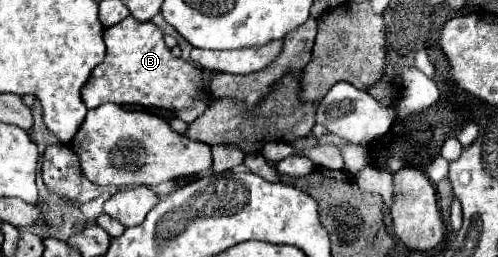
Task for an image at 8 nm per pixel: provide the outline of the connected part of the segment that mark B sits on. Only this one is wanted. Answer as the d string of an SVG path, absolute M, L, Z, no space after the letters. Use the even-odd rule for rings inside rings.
M127 17L121 23L105 29L105 45L107 53L103 63L91 71L81 89L81 99L87 109L95 109L103 103L115 103L181 111L189 109L195 99L213 99L207 85L217 73L195 67L181 57L173 57L171 49L163 41L161 29L155 23L139 23L137 19Z

